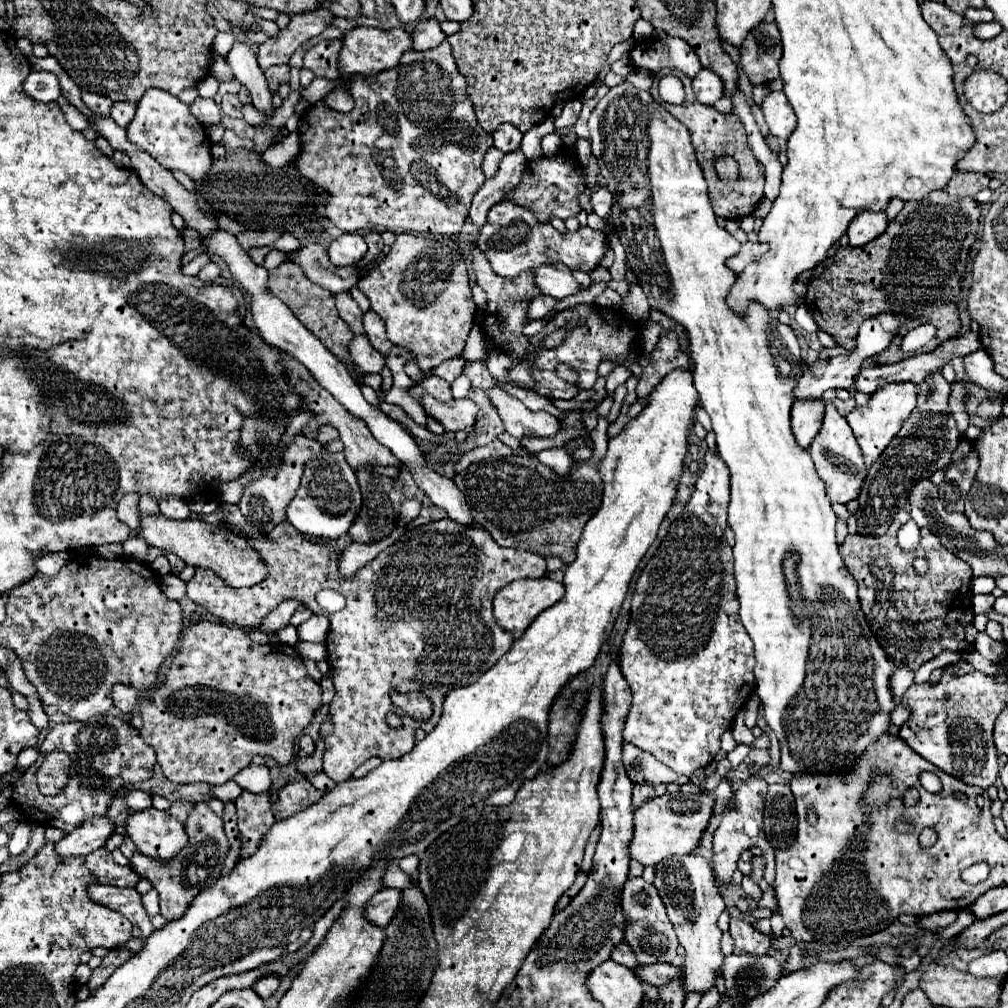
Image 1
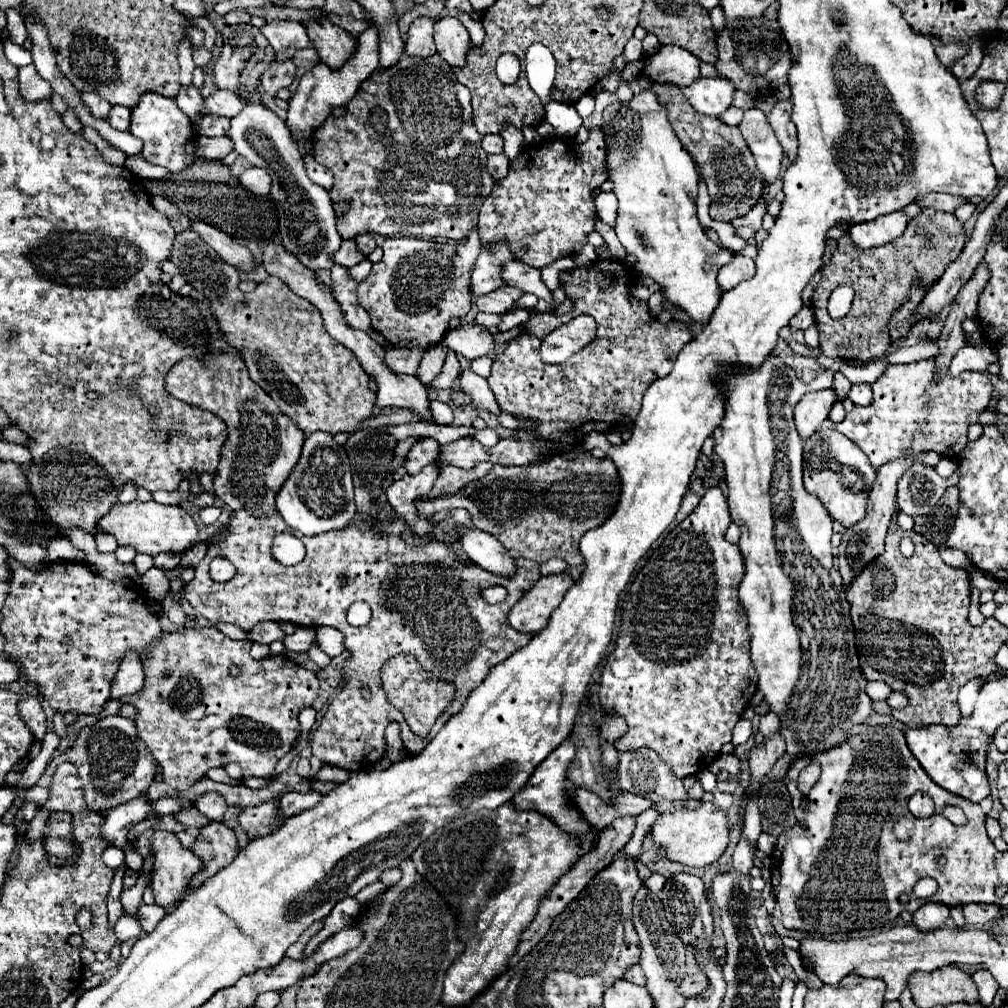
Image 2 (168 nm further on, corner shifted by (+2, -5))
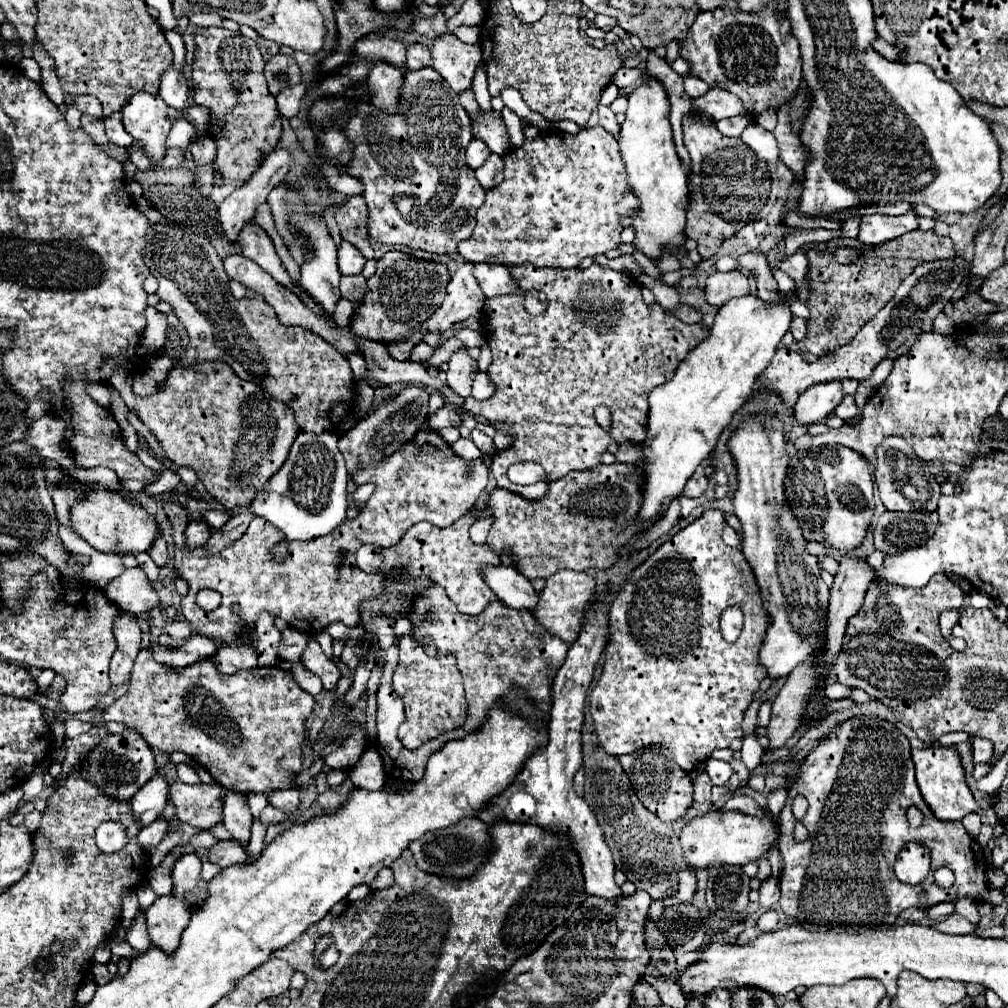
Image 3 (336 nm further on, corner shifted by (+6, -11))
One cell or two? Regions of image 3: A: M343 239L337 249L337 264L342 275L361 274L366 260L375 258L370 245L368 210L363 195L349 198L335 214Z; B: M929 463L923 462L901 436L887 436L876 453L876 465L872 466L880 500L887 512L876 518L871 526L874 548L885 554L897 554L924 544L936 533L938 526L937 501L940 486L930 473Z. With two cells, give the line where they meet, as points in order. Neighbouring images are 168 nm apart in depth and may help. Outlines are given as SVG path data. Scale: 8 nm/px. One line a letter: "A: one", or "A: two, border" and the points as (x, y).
A: two, border (343, 240), (349, 241), (367, 259)
B: two, border (888, 511), (911, 511), (934, 511)

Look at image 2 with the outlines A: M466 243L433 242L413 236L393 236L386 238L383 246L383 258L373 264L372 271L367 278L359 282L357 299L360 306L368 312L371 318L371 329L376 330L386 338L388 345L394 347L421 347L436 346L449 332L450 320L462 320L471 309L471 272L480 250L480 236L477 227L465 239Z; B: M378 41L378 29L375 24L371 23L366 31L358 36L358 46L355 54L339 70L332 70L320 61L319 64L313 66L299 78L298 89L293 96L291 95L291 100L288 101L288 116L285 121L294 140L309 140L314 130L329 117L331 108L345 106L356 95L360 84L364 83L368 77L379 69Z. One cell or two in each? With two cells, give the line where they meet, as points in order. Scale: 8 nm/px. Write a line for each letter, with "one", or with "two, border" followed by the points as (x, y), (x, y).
A: one
B: one

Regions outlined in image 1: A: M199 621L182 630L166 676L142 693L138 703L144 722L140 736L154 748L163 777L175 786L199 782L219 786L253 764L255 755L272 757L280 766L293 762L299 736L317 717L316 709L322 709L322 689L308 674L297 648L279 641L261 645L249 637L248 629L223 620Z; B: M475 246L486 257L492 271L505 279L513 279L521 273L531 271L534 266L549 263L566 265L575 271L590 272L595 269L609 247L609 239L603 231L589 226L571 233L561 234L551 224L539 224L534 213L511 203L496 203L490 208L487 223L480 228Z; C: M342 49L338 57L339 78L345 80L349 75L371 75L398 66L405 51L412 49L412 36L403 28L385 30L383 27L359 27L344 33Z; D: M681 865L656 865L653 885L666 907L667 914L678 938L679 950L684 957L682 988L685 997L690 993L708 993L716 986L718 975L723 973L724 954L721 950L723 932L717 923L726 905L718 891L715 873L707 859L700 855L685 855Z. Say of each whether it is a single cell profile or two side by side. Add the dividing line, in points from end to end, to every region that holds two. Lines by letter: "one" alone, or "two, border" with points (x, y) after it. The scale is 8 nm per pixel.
A: one
B: one
C: one
D: one

